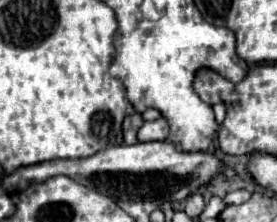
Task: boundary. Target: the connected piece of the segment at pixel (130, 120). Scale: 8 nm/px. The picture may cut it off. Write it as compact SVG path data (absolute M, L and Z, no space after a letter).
M134 113L134 115L130 115L130 117L126 117L124 119L124 125L122 125L122 131L124 131L124 141L128 143L128 145L132 145L132 143L136 143L138 139L136 139L136 133L138 133L138 129L142 127L142 117L138 115L138 113Z

